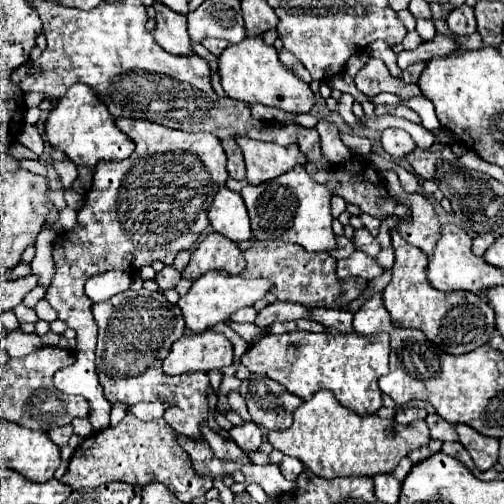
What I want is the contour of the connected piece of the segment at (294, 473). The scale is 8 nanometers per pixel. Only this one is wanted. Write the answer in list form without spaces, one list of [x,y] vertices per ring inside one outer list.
[[[284,457],[284,459],[278,463],[278,467],[280,467],[280,473],[282,473],[286,479],[296,479],[296,477],[302,473],[302,469],[304,469],[304,465],[302,465],[300,461],[296,461],[296,457]]]

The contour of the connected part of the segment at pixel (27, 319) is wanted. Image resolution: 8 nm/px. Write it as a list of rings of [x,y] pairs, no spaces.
[[[22,303],[14,309],[14,313],[16,313],[16,317],[18,317],[20,323],[36,323],[36,321],[38,321],[36,311],[34,311],[34,309],[28,309],[28,307],[22,305]]]

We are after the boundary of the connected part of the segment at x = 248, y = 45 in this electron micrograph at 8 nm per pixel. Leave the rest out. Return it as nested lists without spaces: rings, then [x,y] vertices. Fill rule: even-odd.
[[[260,35],[246,37],[238,45],[228,45],[218,57],[218,71],[222,87],[232,99],[246,103],[262,103],[294,113],[308,113],[314,105],[314,93],[310,91],[310,87],[302,83],[292,71],[282,67],[276,49],[264,45]]]

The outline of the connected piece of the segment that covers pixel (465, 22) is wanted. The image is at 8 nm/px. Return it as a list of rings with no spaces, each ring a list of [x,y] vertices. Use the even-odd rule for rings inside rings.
[[[468,5],[456,7],[448,17],[446,17],[448,27],[452,29],[452,33],[456,33],[458,37],[466,37],[472,35],[476,31],[476,19],[474,19],[474,9]]]

